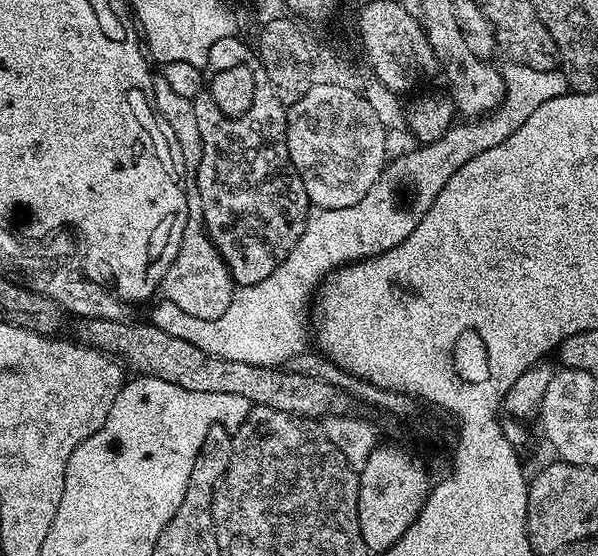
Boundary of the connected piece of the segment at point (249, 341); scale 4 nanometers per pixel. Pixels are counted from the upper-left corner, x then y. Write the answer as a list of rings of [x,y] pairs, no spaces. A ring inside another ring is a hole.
[[[512,60],[506,64],[501,69],[506,94],[494,112],[484,114],[474,121],[462,122],[463,125],[454,124],[435,142],[422,144],[416,147],[417,149],[397,158],[394,156],[384,166],[377,183],[369,187],[369,192],[359,202],[353,203],[353,207],[312,208],[307,214],[305,231],[301,231],[301,239],[297,239],[293,251],[289,251],[287,258],[279,262],[277,271],[261,279],[261,283],[236,288],[229,307],[225,307],[225,315],[217,319],[193,319],[193,315],[185,315],[181,307],[163,299],[160,300],[160,305],[149,314],[151,324],[161,327],[161,331],[169,335],[177,335],[177,339],[185,339],[185,343],[193,343],[193,347],[201,347],[201,351],[209,351],[209,355],[221,355],[221,359],[237,359],[237,363],[254,365],[286,366],[288,364],[286,361],[293,360],[306,347],[307,337],[309,341],[309,310],[313,305],[313,294],[334,269],[339,269],[352,261],[364,261],[370,257],[376,257],[397,247],[397,243],[405,243],[405,239],[409,239],[409,234],[413,232],[413,227],[417,227],[425,211],[433,207],[433,199],[437,199],[441,188],[465,163],[469,163],[474,156],[481,155],[482,151],[489,151],[490,148],[503,143],[533,115],[533,112],[537,111],[538,107],[550,99],[559,98],[561,94],[570,90],[570,85],[560,70],[540,71]],[[403,187],[411,187],[411,202],[407,206],[403,206]]]

